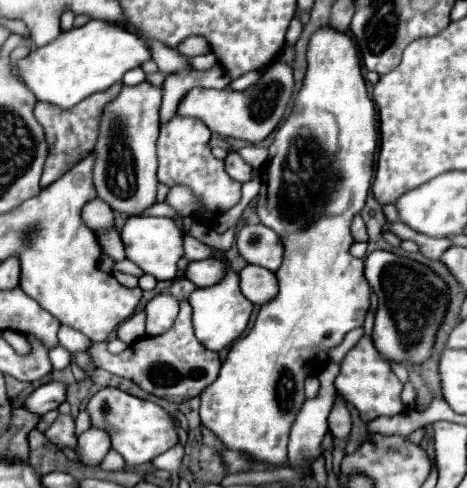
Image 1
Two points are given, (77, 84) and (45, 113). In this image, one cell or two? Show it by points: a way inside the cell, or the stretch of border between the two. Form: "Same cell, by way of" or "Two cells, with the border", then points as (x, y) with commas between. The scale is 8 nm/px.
Two cells, with the border (37, 101), (55, 104), (63, 109), (70, 109), (76, 107), (76, 104), (79, 104), (82, 100), (88, 99), (98, 92), (104, 92)

